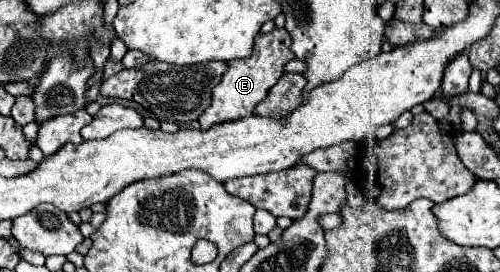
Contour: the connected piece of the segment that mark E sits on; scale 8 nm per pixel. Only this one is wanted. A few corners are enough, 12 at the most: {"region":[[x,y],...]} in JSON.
{"region":[[285,29],[233,59],[201,129],[251,115],[295,59]]}

